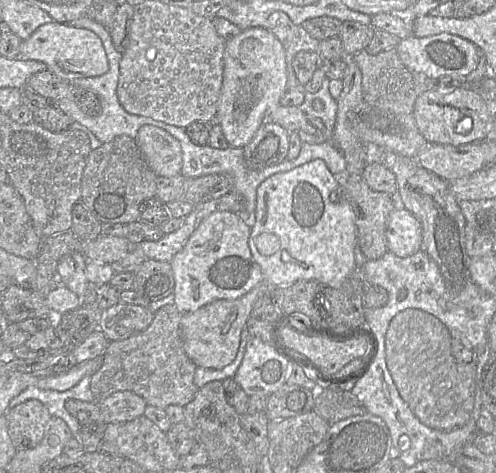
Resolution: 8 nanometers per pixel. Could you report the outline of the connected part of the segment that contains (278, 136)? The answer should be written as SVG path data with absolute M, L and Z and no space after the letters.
M266 120L243 147L246 166L252 170L262 170L287 159L289 133L279 124Z

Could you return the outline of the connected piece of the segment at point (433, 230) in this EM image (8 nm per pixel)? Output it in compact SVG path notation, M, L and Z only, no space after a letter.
M381 150L381 163L396 176L397 206L409 210L422 225L422 251L437 264L447 286L460 291L472 282L470 256L466 249L466 218L461 203L451 192L448 181L421 167L415 158Z

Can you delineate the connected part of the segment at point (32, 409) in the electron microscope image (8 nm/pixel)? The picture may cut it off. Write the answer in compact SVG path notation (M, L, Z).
M36 399L8 408L5 416L10 438L17 450L30 449L38 445L53 419L47 407Z

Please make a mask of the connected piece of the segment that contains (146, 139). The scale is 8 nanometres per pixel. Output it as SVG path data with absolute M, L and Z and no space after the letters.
M144 125L138 130L136 143L155 175L162 177L181 175L183 164L181 144L169 132L154 125Z

